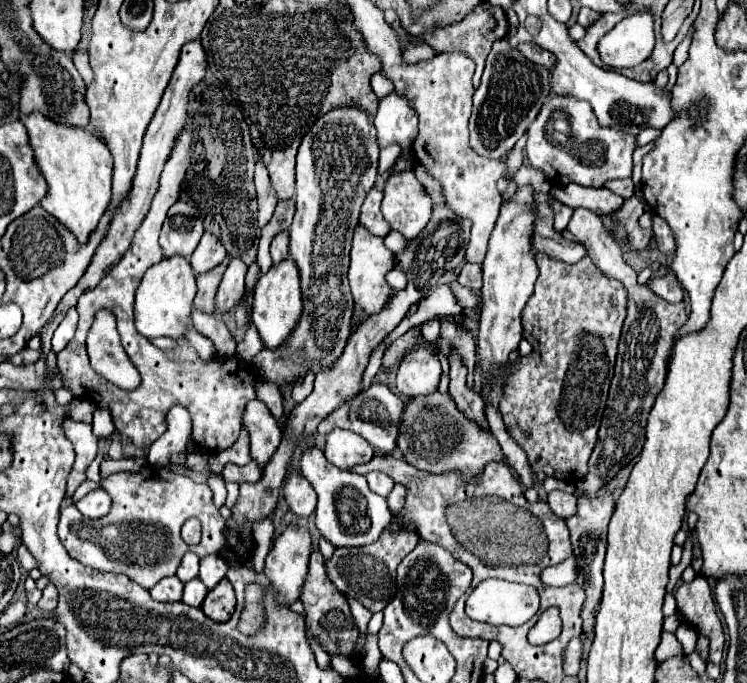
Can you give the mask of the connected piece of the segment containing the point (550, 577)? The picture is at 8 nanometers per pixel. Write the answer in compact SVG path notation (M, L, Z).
M568 558L556 566L545 568L541 573L541 580L546 586L568 586L574 582L574 570L576 570L576 562L574 558Z

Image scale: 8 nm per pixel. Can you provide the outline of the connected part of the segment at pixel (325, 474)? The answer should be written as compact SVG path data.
M308 446L300 458L300 472L302 476L314 486L316 494L318 494L318 506L316 506L316 526L320 530L320 534L330 540L334 546L366 546L378 540L378 536L382 534L384 526L388 526L392 522L392 512L388 508L386 498L374 494L368 488L368 482L364 476L356 474L356 472L346 472L346 470L338 470L336 466L332 466L326 458L324 452L316 446Z

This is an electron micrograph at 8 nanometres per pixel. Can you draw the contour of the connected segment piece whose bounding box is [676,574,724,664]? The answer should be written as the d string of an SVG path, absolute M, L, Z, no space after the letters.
M698 574L690 584L680 584L676 588L676 602L678 610L686 616L686 622L710 638L710 660L720 664L724 652L724 632L716 614L716 604L708 580Z

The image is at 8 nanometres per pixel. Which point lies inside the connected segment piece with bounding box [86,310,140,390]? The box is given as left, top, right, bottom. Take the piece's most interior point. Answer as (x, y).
(107, 356)

